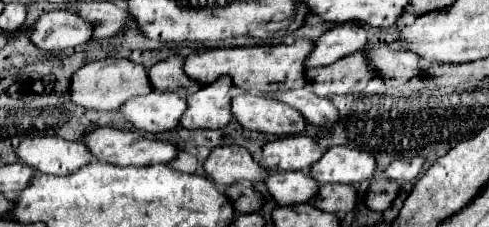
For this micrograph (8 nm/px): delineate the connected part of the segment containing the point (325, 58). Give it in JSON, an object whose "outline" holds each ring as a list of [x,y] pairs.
{"outline":[[[358,23],[336,25],[314,41],[314,51],[310,53],[310,59],[306,59],[306,67],[330,65],[346,55],[362,51],[366,47],[366,41],[368,37],[362,25]]]}

